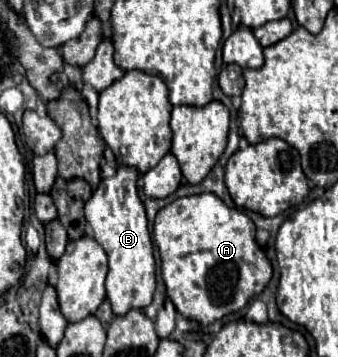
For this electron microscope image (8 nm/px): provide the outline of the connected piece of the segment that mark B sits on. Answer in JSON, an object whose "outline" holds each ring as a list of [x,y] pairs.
{"outline":[[[121,165],[113,177],[101,179],[91,199],[85,203],[85,217],[93,229],[93,237],[107,251],[109,273],[107,273],[107,297],[115,315],[125,315],[131,309],[145,309],[155,291],[155,257],[153,243],[147,227],[145,205],[137,193],[139,171],[135,167]]]}

